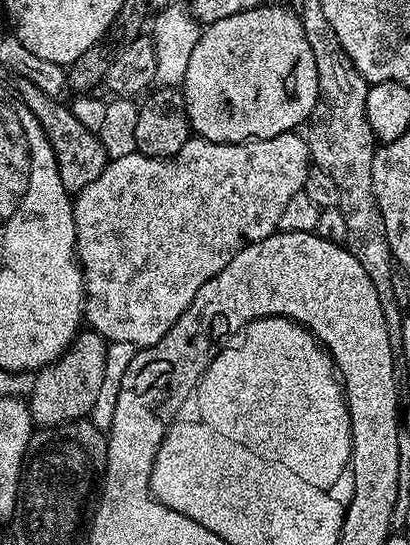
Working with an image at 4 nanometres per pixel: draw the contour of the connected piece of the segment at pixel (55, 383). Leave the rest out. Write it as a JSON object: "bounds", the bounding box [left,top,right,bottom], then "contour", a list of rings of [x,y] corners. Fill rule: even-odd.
{"bounds":[27,330,107,428],"contour":[[[83,330],[65,353],[35,374],[33,391],[27,400],[33,424],[50,428],[89,416],[107,374],[107,344],[94,330]]]}

